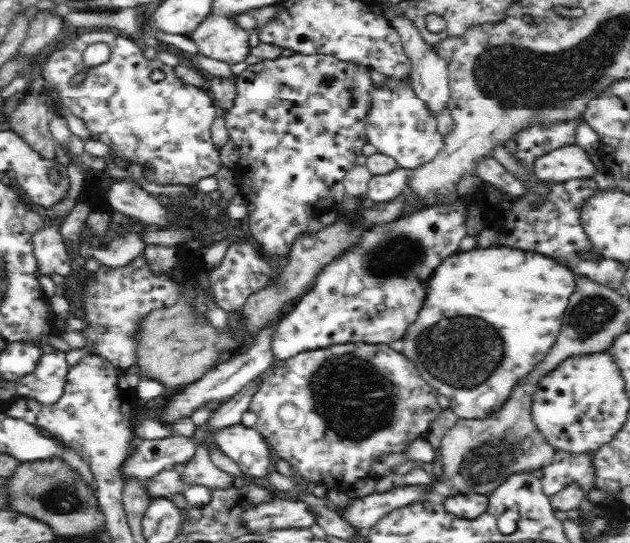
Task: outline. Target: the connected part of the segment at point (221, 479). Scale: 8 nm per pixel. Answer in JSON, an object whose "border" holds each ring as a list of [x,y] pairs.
{"border":[[[199,446],[193,459],[179,467],[179,470],[189,485],[199,484],[217,489],[227,489],[234,485],[234,478],[213,464],[209,452],[204,446]]]}

